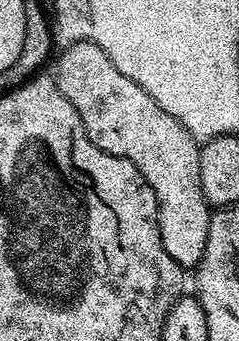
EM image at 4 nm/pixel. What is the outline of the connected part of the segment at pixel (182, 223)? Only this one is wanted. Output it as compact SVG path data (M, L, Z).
M75 42L62 53L57 81L65 100L77 108L89 140L93 140L97 148L121 156L139 169L157 196L159 231L165 252L169 252L179 266L198 267L213 213L201 188L200 143L182 122L161 108L157 98L149 96L145 88L121 73L100 46Z

